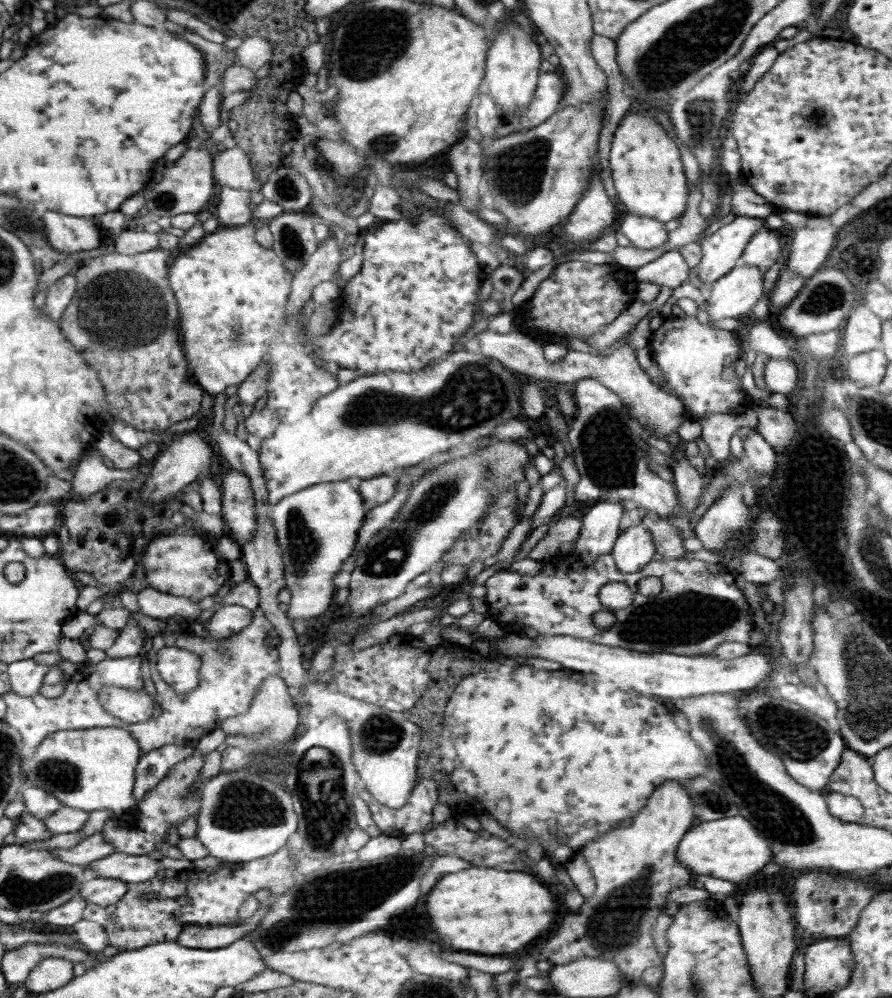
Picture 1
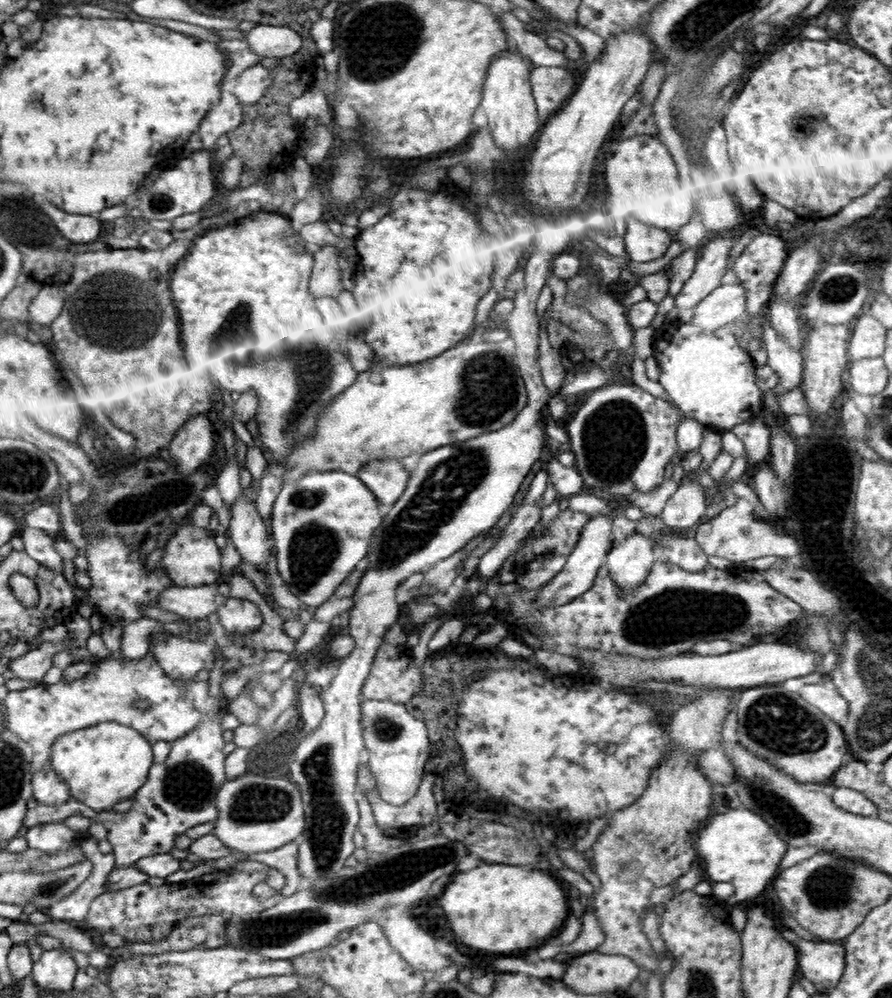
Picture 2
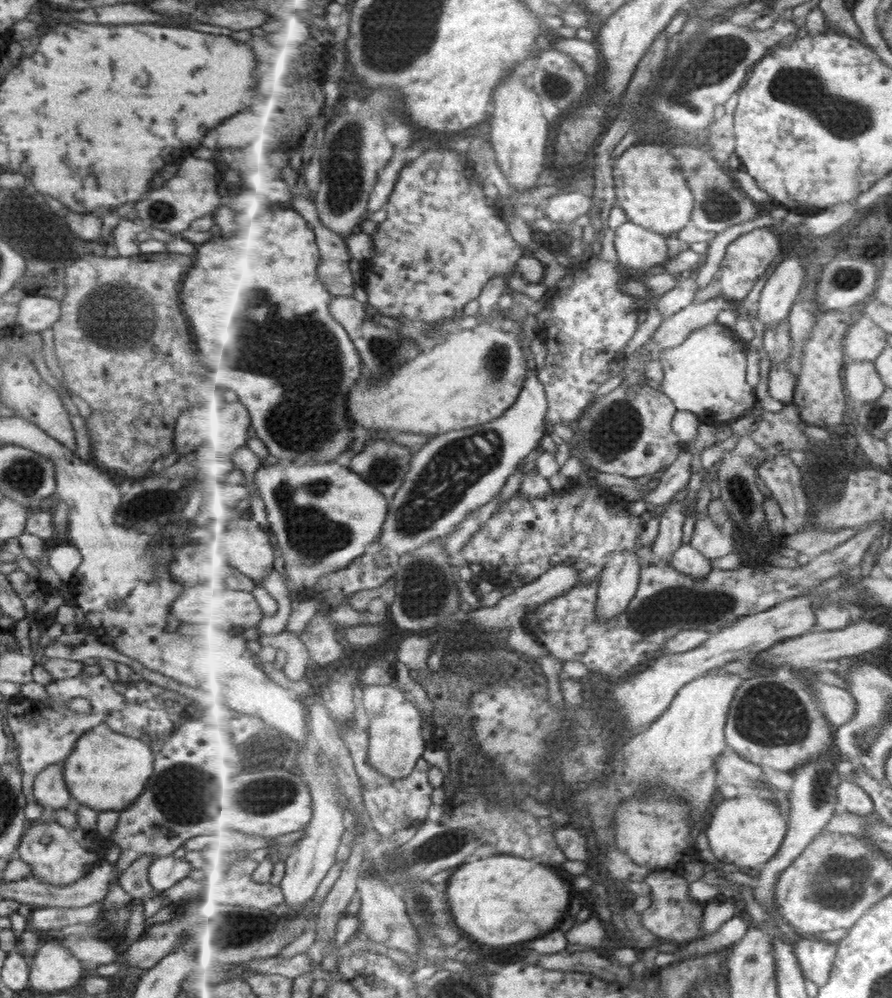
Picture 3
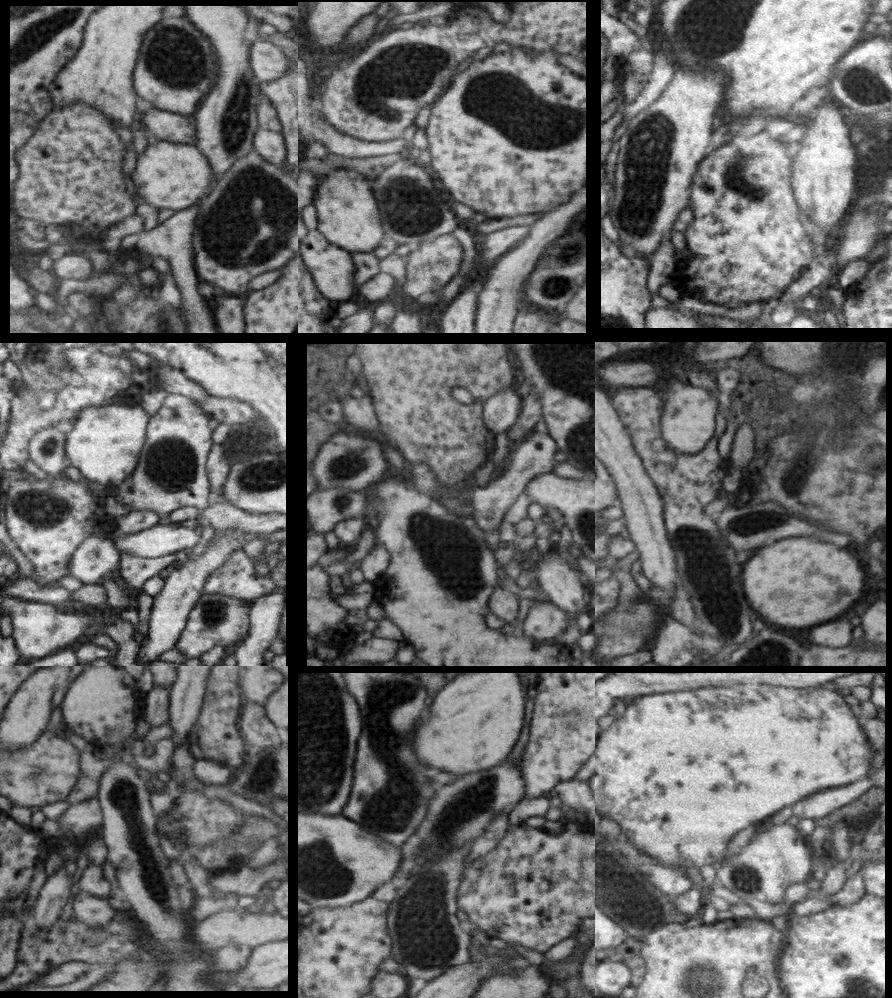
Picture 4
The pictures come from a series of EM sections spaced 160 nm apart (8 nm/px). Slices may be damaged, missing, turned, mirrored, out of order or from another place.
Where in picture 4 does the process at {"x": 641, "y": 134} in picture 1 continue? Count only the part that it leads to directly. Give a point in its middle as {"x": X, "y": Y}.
{"x": 349, "y": 217}

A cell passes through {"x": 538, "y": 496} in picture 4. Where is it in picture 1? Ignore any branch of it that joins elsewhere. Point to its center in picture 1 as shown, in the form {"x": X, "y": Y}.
{"x": 316, "y": 529}

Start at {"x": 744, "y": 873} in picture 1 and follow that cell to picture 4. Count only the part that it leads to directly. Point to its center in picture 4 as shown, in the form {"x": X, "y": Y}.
{"x": 170, "y": 176}

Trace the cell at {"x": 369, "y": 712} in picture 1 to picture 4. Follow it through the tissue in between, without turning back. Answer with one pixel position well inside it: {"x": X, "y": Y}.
{"x": 689, "y": 422}

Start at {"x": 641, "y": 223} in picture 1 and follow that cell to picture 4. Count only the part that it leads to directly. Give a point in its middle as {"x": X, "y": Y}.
{"x": 333, "y": 272}

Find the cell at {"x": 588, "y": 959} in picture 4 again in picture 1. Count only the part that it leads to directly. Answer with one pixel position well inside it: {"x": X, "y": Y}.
{"x": 635, "y": 548}

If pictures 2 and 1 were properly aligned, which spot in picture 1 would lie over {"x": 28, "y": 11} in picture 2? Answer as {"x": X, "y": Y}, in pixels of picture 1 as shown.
{"x": 32, "y": 10}

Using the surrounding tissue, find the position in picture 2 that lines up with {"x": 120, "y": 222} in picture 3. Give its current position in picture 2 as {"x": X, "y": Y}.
{"x": 117, "y": 216}

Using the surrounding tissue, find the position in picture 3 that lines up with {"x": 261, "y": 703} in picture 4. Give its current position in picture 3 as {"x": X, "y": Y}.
{"x": 867, "y": 370}

